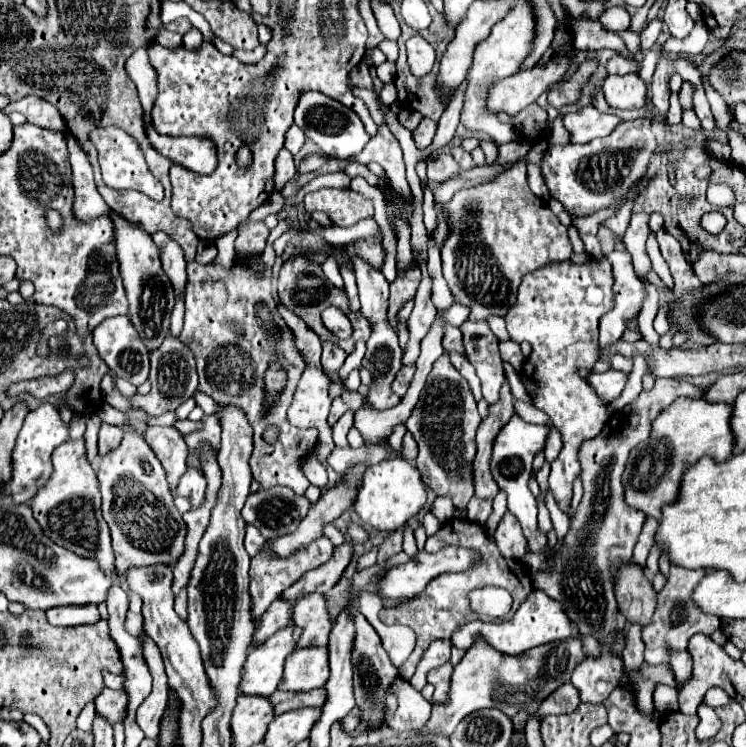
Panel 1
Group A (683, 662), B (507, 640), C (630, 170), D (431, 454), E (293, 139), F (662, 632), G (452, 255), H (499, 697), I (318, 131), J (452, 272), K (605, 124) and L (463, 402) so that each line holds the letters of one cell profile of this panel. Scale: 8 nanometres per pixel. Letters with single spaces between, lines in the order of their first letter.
A
B
C
D L
E
F
G J
H
I
K

